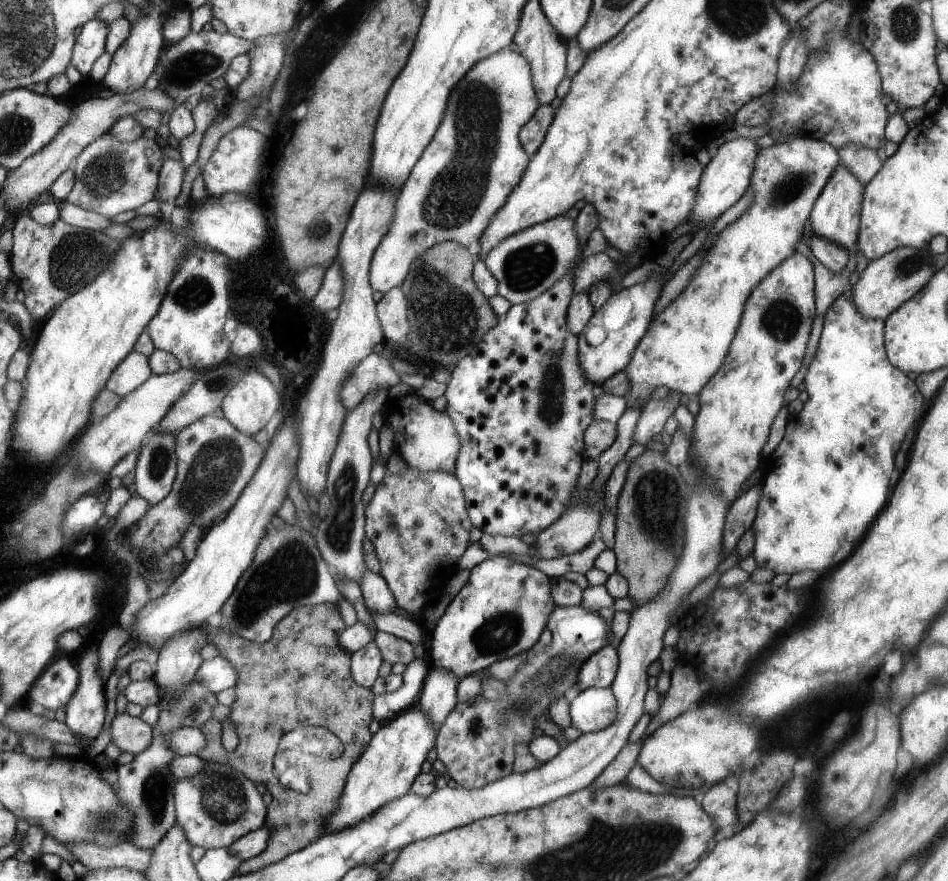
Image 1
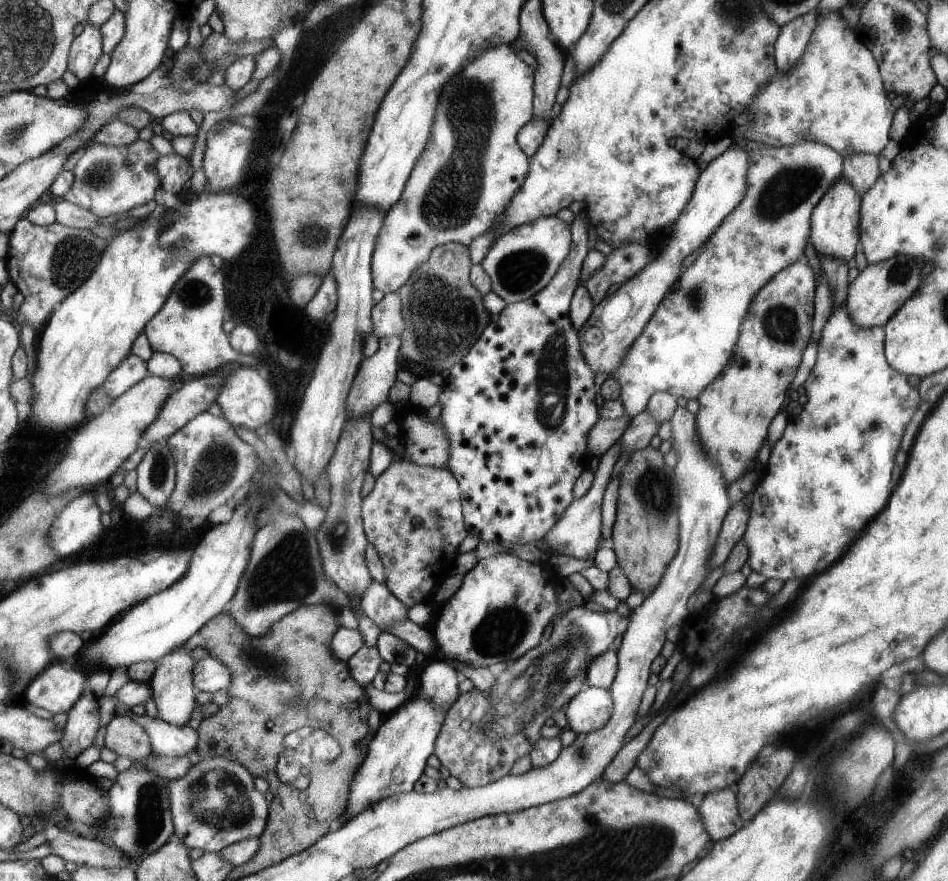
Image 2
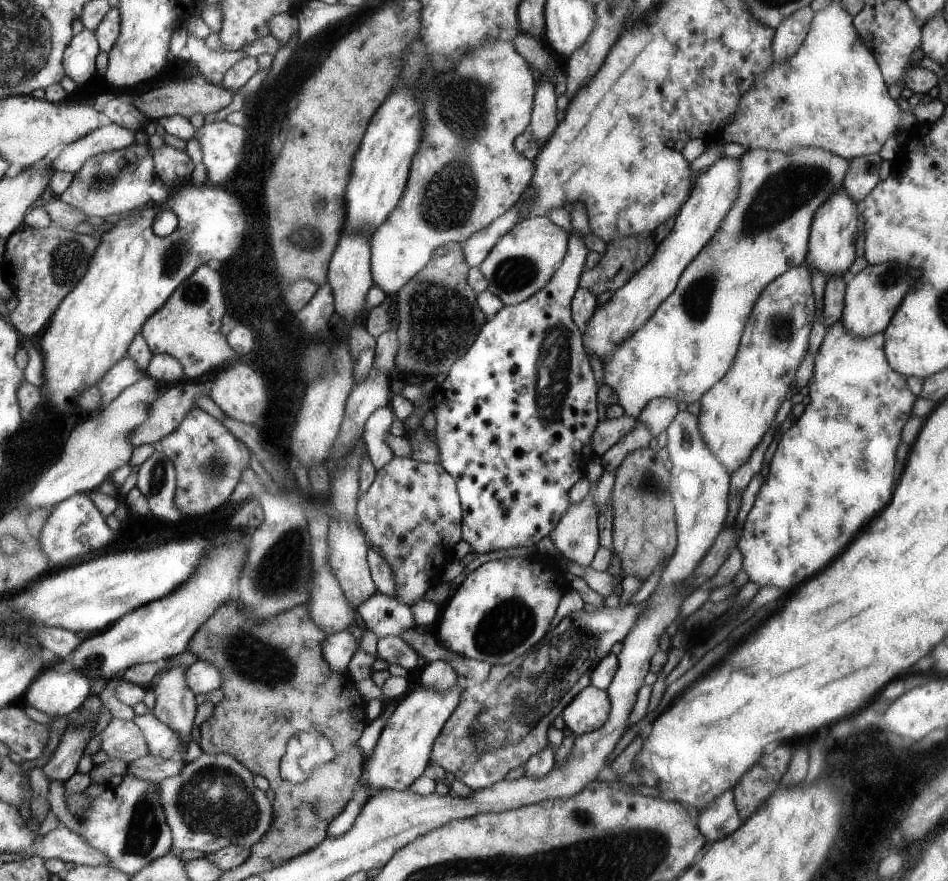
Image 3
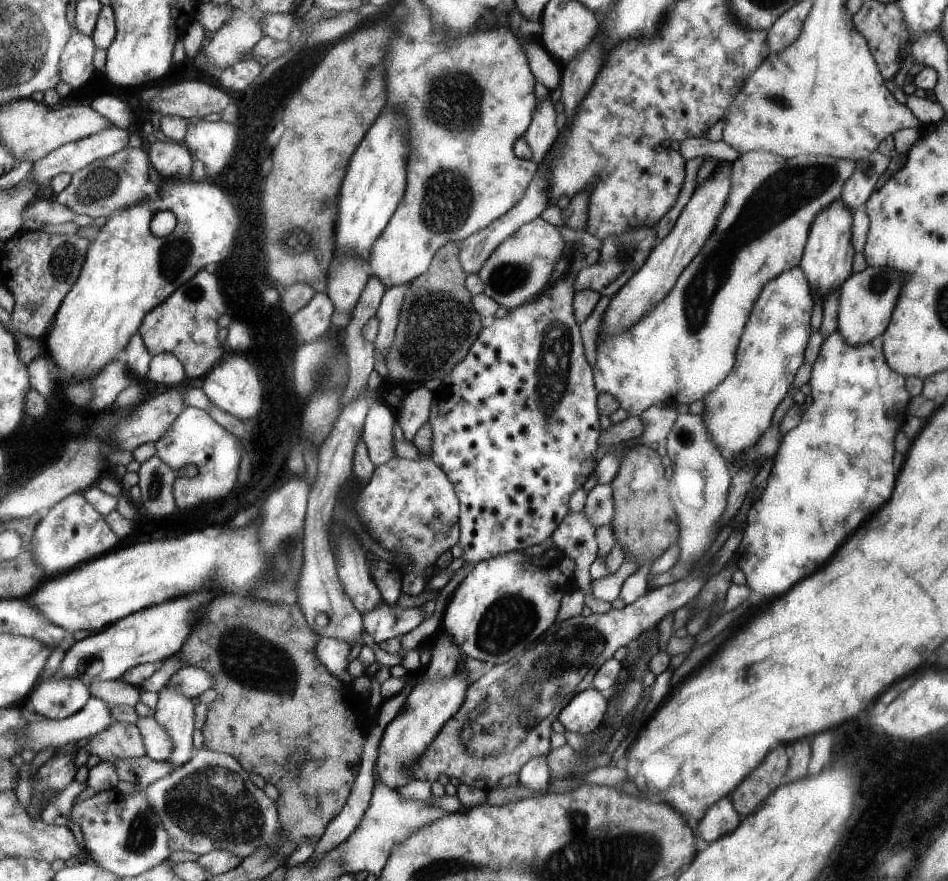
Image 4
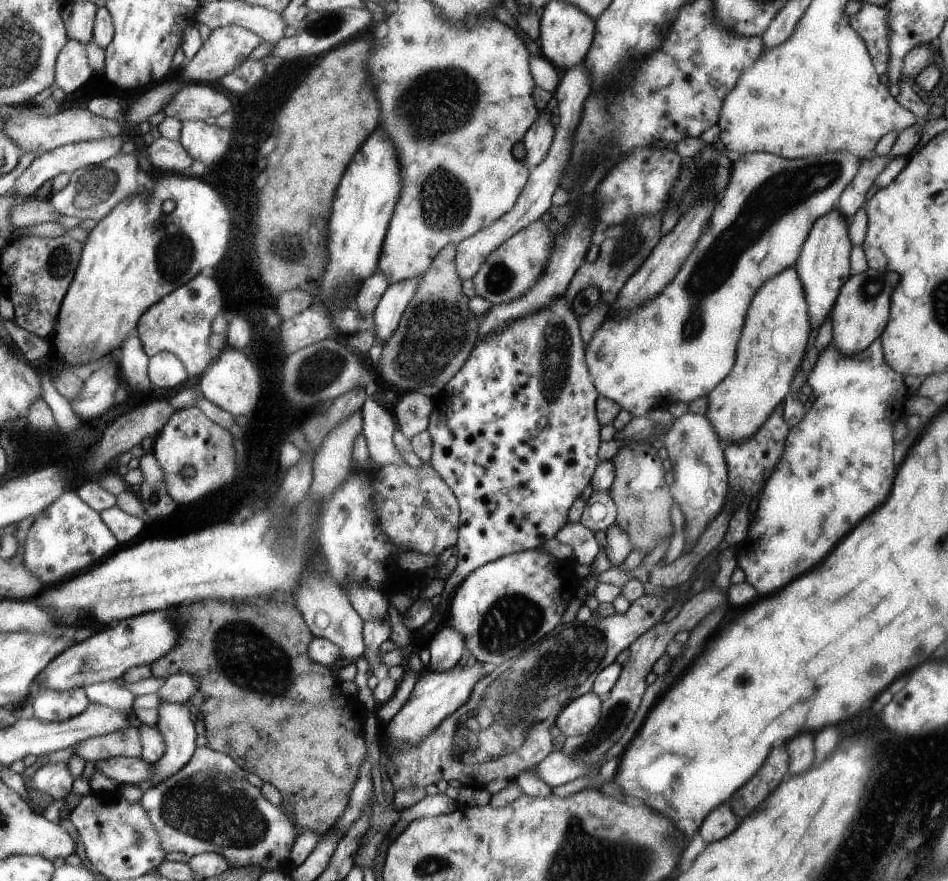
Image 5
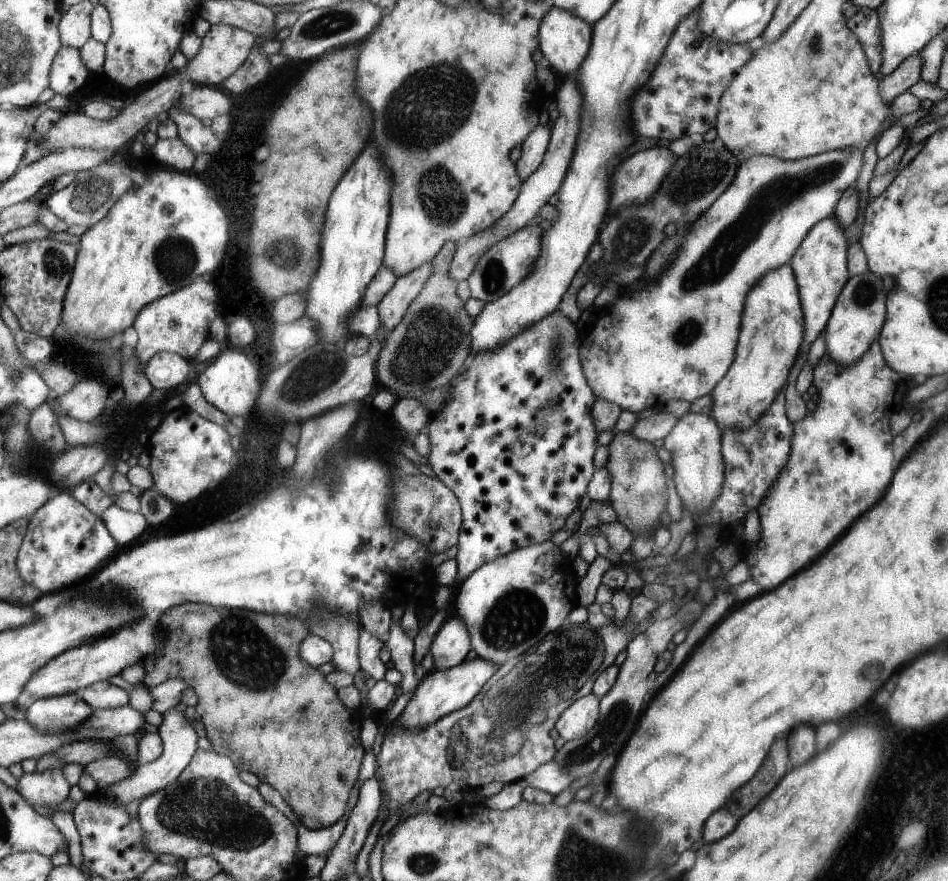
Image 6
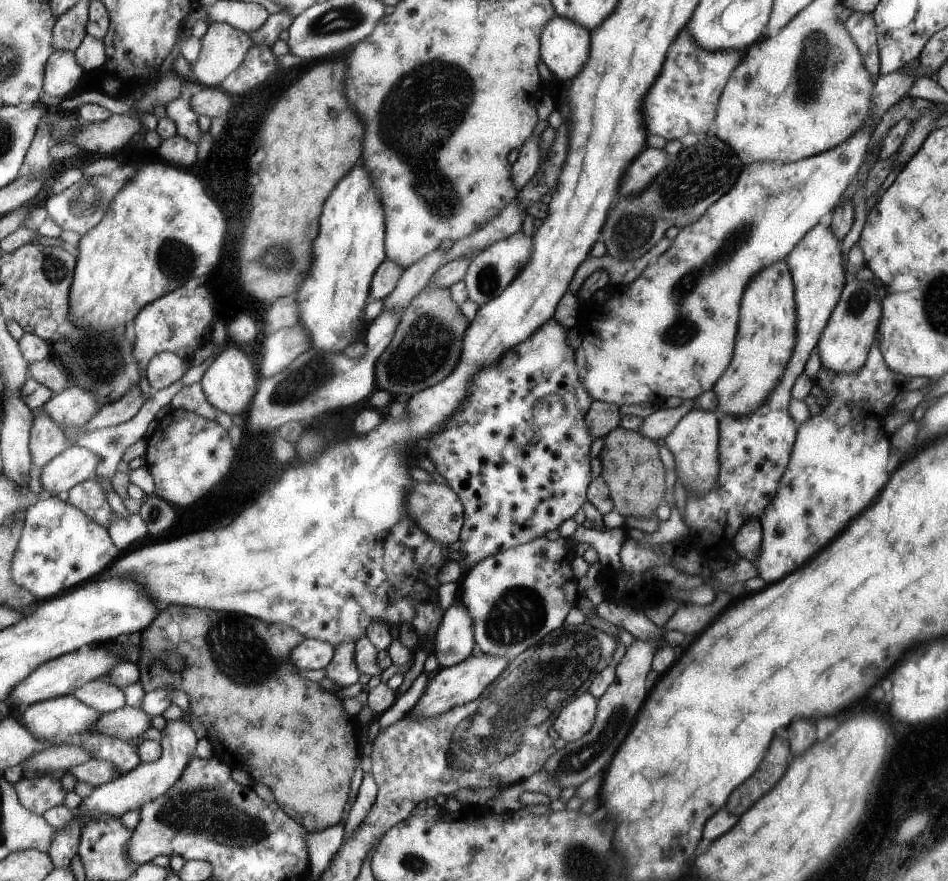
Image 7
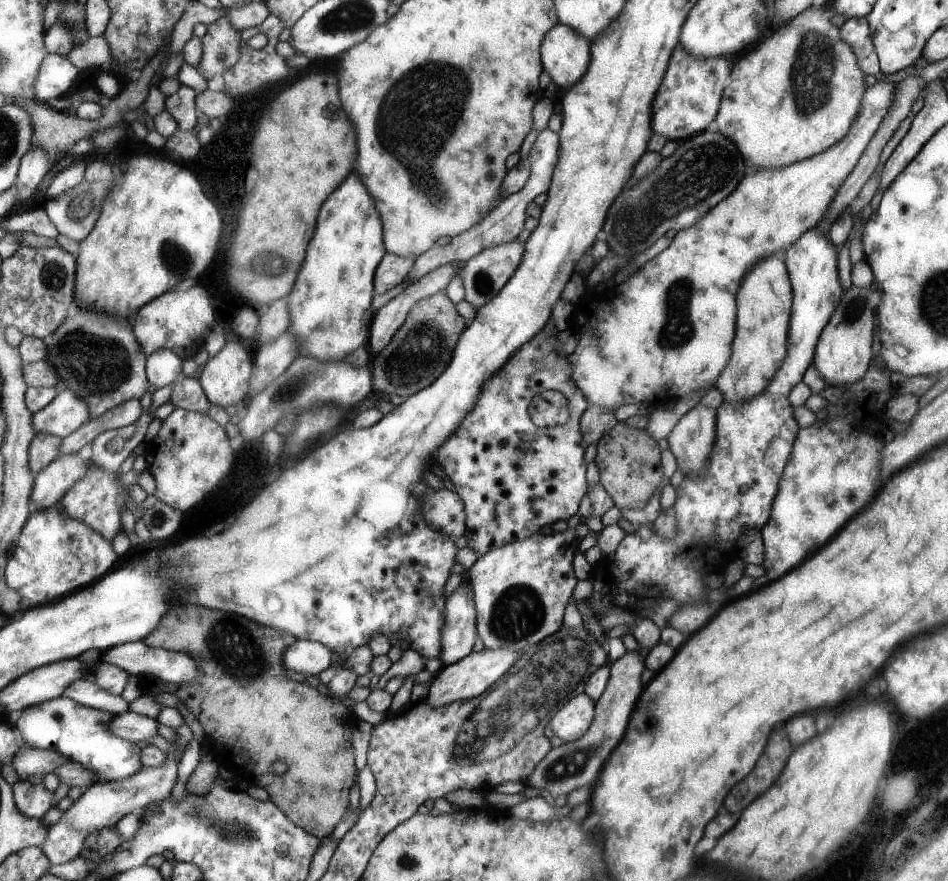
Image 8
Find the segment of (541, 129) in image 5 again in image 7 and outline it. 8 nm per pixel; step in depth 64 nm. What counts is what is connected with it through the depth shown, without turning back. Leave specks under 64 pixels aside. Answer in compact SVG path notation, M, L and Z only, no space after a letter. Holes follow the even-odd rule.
M530 136L530 140L520 148L518 160L513 164L512 180L514 188L519 191L522 187L526 187L530 180L537 174L541 165L542 136Z

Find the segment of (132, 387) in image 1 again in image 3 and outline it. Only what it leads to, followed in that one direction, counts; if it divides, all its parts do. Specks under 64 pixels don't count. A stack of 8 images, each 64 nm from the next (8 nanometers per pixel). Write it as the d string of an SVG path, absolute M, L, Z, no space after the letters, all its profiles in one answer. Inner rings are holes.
M132 358L123 359L118 362L114 368L110 368L110 372L98 382L100 390L102 390L102 407L107 407L117 400L126 388L132 384L138 383L145 377L140 366Z

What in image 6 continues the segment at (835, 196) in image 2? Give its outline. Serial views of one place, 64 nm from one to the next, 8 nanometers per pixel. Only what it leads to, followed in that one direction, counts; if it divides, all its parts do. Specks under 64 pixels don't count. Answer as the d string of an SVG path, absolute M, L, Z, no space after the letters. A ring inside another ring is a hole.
M833 215L823 219L813 228L790 260L789 265L792 266L797 284L800 286L801 306L805 316L805 339L802 351L808 345L812 347L821 338L828 327L830 316L837 306L841 292L846 282L849 282L846 250L848 250L848 240L844 238L844 230Z

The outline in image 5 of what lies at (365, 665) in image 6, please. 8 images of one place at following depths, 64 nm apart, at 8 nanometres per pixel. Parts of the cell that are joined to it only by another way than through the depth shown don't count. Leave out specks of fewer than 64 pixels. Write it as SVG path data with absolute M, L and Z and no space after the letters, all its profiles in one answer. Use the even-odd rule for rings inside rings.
M386 616L384 620L374 618L370 622L364 622L364 658L368 662L369 670L372 670L373 676L378 681L388 677L389 668L380 659L379 652L381 644L390 639L390 632L392 632L392 624L390 624L389 616Z

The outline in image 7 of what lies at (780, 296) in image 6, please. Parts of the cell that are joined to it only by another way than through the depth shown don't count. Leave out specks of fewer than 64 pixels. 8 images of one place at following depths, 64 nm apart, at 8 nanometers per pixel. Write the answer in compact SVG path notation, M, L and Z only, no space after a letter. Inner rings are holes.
M784 260L768 264L750 280L741 299L738 324L738 352L733 352L734 364L713 389L718 394L717 413L727 416L747 416L772 395L781 383L793 349L797 345L797 300L792 270Z

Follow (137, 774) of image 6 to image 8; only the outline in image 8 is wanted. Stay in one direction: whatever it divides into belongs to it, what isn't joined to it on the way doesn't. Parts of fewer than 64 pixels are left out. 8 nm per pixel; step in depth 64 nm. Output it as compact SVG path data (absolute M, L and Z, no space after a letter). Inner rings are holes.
M182 724L175 730L176 738L170 744L176 753L170 753L159 766L143 766L138 775L130 776L129 779L97 783L82 794L57 824L50 826L48 841L42 848L53 865L62 865L78 859L90 834L104 830L104 828L115 828L125 815L135 813L155 801L162 801L170 797L172 789L177 782L179 763L186 750L190 747L190 741L194 739L192 730L186 724Z

